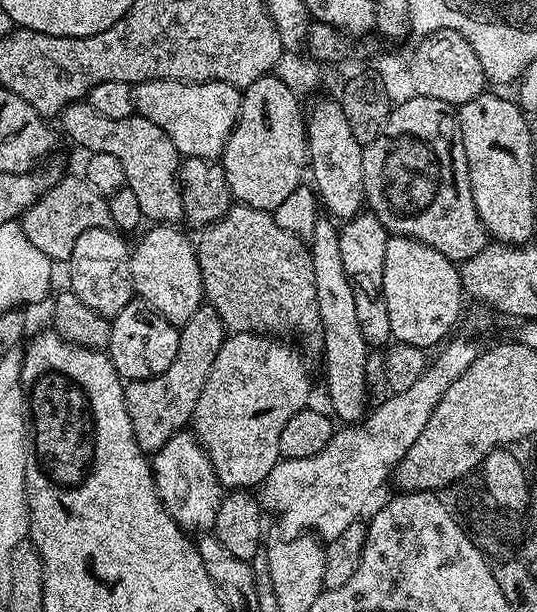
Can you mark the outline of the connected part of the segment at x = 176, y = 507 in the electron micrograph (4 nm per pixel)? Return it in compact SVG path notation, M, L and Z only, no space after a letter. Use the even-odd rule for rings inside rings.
M183 430L171 437L171 441L163 445L163 449L152 452L151 466L155 489L166 513L186 532L212 532L215 513L219 513L219 505L223 498L223 488L196 435Z

